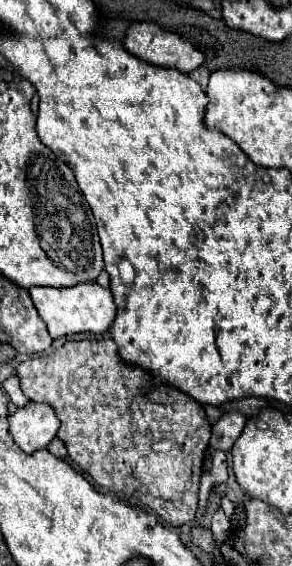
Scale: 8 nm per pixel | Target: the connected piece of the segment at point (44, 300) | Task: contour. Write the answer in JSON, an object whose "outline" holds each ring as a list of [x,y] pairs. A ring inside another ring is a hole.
{"outline":[[[86,282],[72,288],[30,288],[30,296],[52,338],[76,332],[102,334],[112,326],[116,318],[116,304],[112,292],[96,282]]]}

